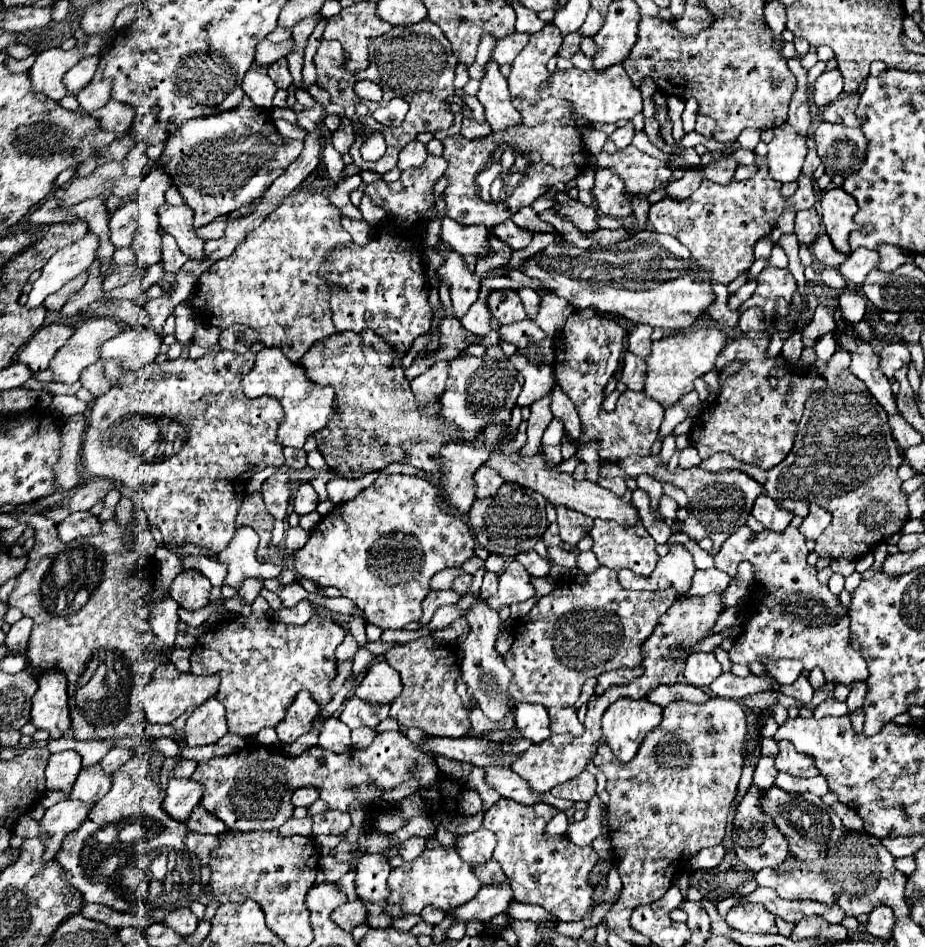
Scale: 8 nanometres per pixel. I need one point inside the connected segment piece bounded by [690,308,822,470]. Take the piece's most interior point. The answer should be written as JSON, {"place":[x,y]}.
{"place":[757,424]}

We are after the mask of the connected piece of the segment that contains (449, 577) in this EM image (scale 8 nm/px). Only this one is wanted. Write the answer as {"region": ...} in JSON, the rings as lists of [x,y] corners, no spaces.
{"region":[[[448,568],[448,570],[442,570],[438,572],[432,580],[430,580],[430,590],[444,590],[444,588],[450,588],[452,582],[462,576],[464,572],[460,568]]]}

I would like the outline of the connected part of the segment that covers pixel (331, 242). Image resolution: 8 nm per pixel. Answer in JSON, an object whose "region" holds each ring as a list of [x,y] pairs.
{"region":[[[302,190],[292,192],[274,212],[264,218],[258,228],[246,234],[246,240],[238,244],[228,258],[216,262],[212,270],[200,276],[196,290],[184,304],[198,310],[202,316],[206,316],[210,326],[220,330],[226,330],[232,324],[242,324],[256,330],[260,334],[258,340],[264,346],[280,346],[292,362],[298,362],[316,342],[336,332],[332,326],[332,314],[328,314],[328,298],[332,296],[334,288],[318,278],[318,268],[336,244],[350,240],[350,234],[340,226],[340,210],[326,196]]]}

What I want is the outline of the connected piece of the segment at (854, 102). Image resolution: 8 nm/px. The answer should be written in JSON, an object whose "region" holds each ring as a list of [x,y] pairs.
{"region":[[[842,94],[838,100],[824,108],[822,118],[826,122],[840,122],[844,126],[860,126],[860,120],[856,116],[858,102],[860,102],[858,94]]]}

